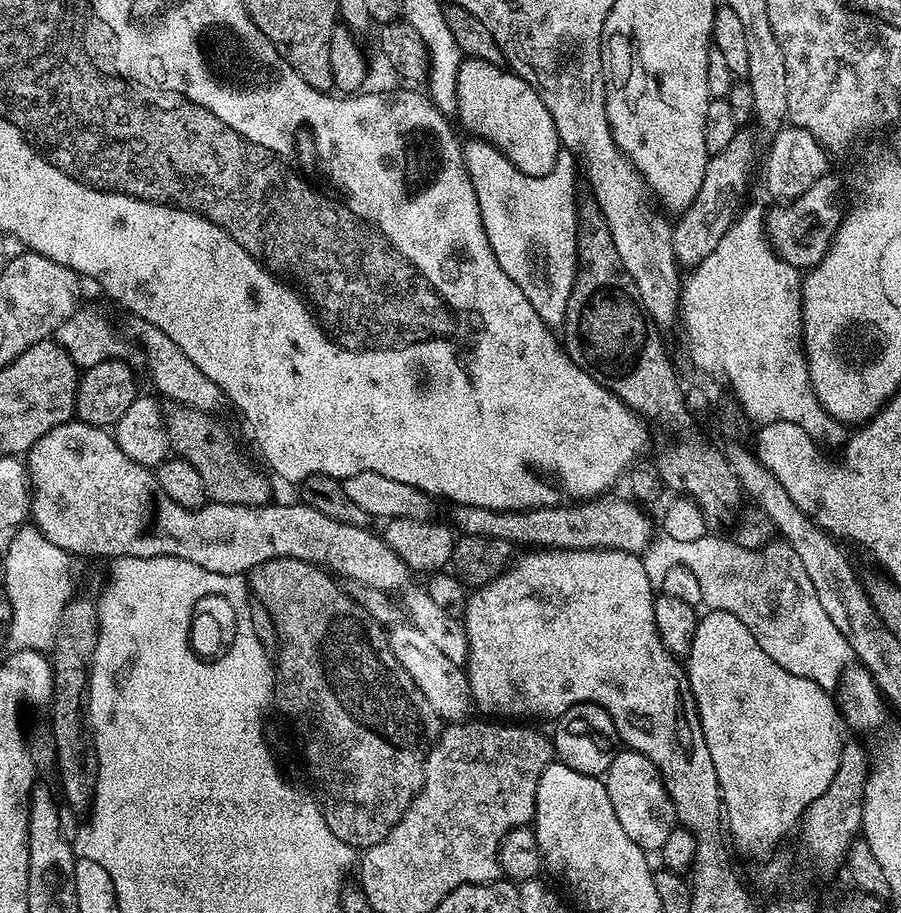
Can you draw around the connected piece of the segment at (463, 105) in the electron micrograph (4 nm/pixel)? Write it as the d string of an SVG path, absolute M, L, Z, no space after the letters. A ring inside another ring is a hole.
M463 59L456 84L456 116L473 137L495 145L527 177L545 177L562 151L557 128L536 88L516 73L481 59Z

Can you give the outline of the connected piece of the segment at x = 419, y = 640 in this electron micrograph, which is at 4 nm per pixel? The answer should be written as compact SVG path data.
M401 622L388 632L390 648L394 650L394 658L414 678L414 682L426 694L426 702L434 708L436 714L444 722L460 722L469 715L468 708L473 707L472 691L468 689L468 674L461 665L450 662L442 650L437 650L426 637L422 630L418 630L411 622Z

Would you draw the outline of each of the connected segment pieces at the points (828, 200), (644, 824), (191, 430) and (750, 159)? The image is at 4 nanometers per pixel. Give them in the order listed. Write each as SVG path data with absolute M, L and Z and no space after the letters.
M825 174L807 188L801 196L781 203L780 208L769 211L766 216L766 235L772 249L790 266L807 270L812 268L828 253L840 221L844 219L846 200L840 197L840 180L833 174Z
M620 750L602 779L610 798L610 806L614 806L618 822L622 822L622 830L626 830L626 835L644 849L645 853L659 853L662 842L666 842L666 837L670 835L672 828L677 827L678 821L672 799L664 785L664 777L656 769L654 762L637 752Z
M172 402L164 408L164 425L168 430L171 451L177 457L190 462L194 470L198 470L211 503L259 506L273 499L267 478L240 453L235 438L209 413Z
M738 130L726 150L709 155L706 178L702 178L702 190L698 198L690 202L688 209L679 215L672 230L672 245L677 265L695 266L702 262L722 242L726 230L741 211L740 203L748 192L752 171L756 168L756 144L748 130Z

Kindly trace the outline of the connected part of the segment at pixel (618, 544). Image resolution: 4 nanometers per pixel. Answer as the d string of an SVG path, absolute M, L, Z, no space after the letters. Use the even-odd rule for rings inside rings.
M616 494L595 496L592 500L559 504L553 508L523 508L520 512L495 512L489 508L458 504L451 509L451 523L457 533L466 536L502 538L514 546L529 544L527 547L532 550L605 548L643 553L654 539L651 518L643 512L645 509L639 503L633 502L627 495L612 495Z

